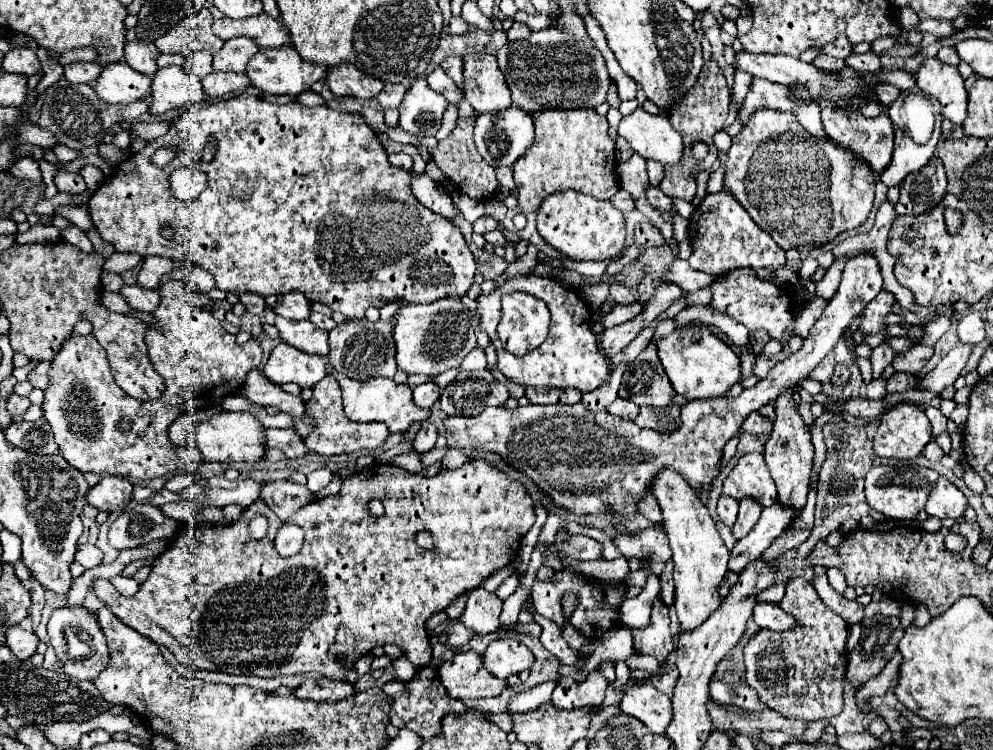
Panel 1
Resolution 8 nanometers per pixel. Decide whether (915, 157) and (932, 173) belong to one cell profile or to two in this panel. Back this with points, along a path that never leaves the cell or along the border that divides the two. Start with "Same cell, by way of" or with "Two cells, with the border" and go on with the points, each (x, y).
Two cells, with the border (900, 186), (909, 174), (915, 173), (917, 170), (923, 169), (930, 162), (930, 159), (932, 159), (934, 155)

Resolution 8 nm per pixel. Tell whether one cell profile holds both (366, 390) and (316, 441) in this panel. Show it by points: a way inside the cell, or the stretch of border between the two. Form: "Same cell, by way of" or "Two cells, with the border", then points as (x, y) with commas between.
Two cells, with the border (327, 374), (331, 375), (340, 386), (344, 415), (348, 419), (350, 419), (350, 421), (356, 423), (385, 423), (386, 427), (388, 427), (391, 434)

